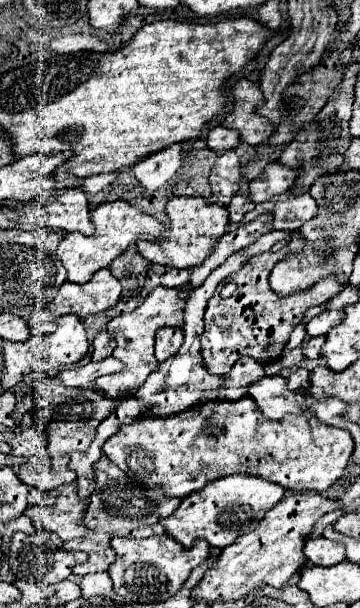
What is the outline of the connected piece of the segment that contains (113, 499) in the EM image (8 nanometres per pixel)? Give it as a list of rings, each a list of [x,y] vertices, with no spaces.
[[[102,456],[94,464],[94,474],[96,474],[94,476],[96,490],[92,492],[90,504],[88,504],[86,512],[84,512],[82,522],[80,522],[86,528],[102,530],[102,532],[118,532],[118,530],[132,530],[132,528],[146,526],[146,524],[156,524],[162,518],[170,516],[178,508],[178,504],[180,504],[178,498],[168,498],[160,490],[148,490],[148,488],[136,486],[106,456]]]

